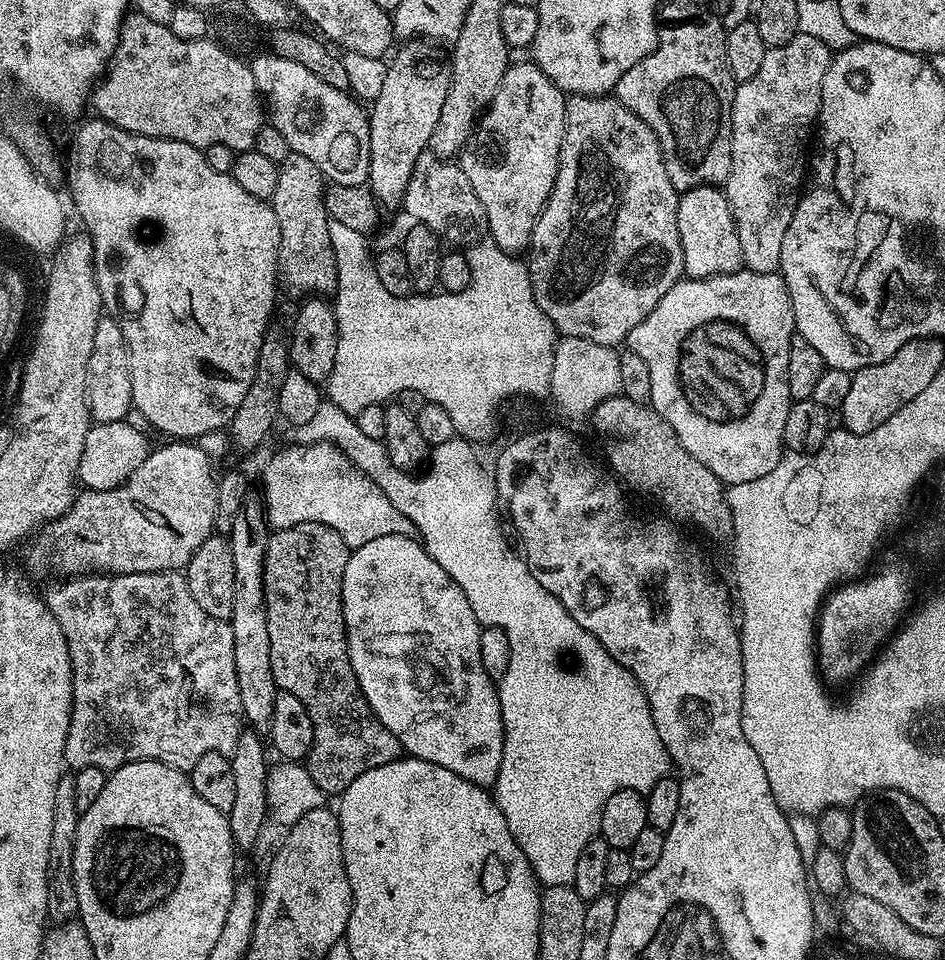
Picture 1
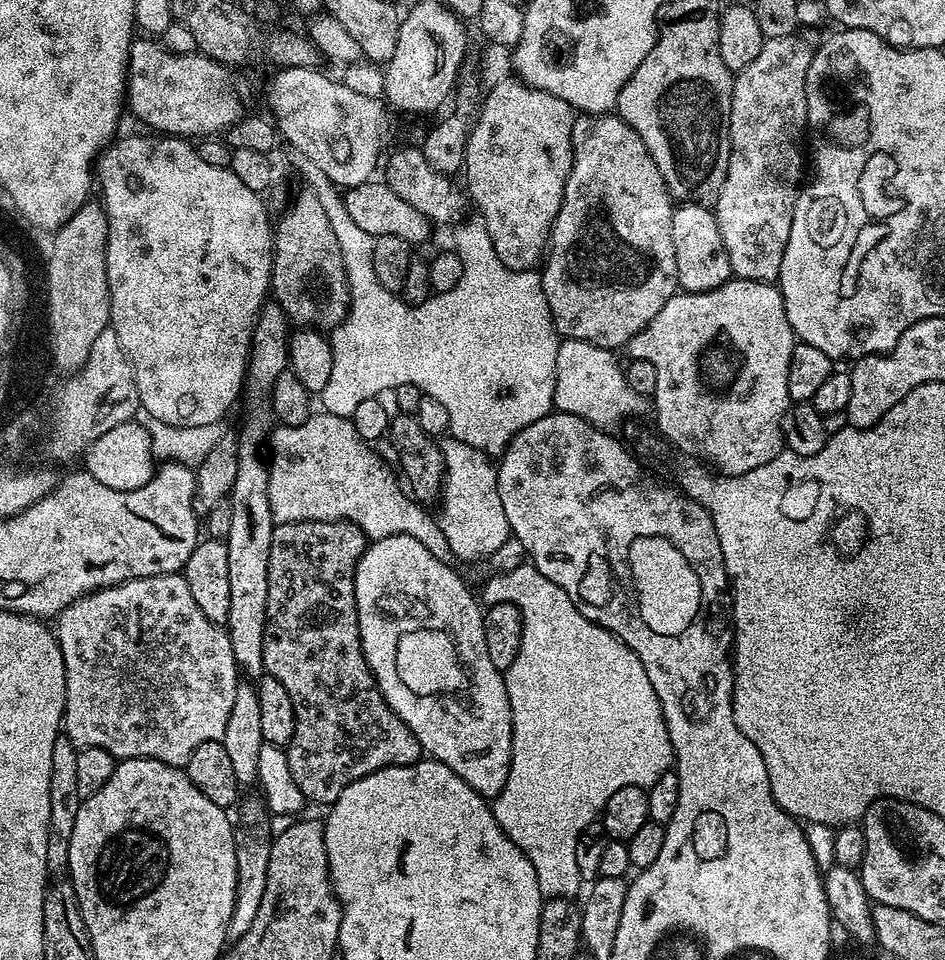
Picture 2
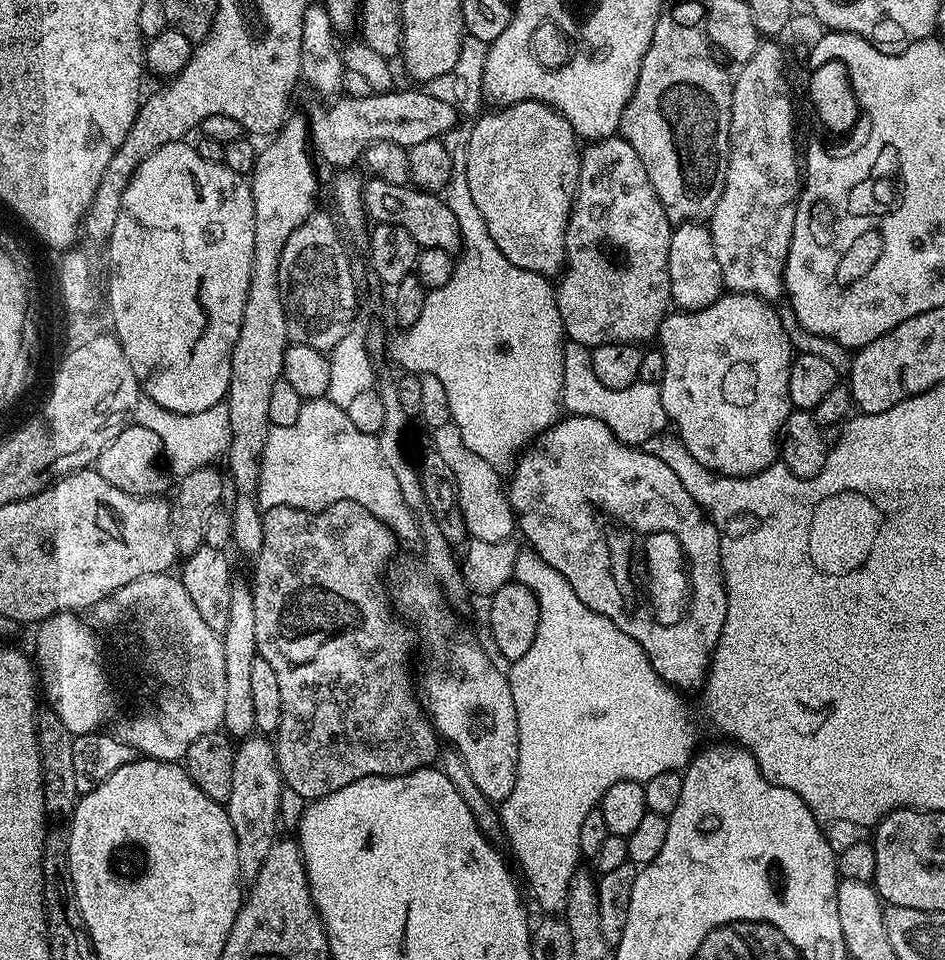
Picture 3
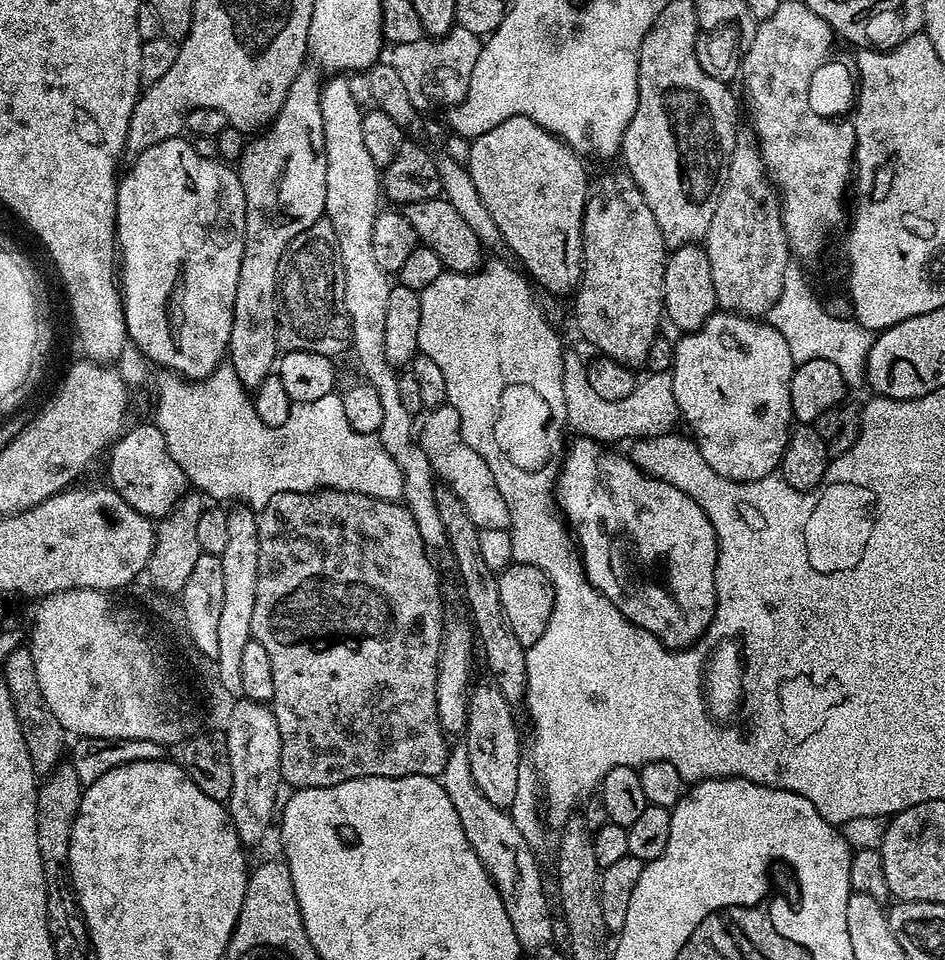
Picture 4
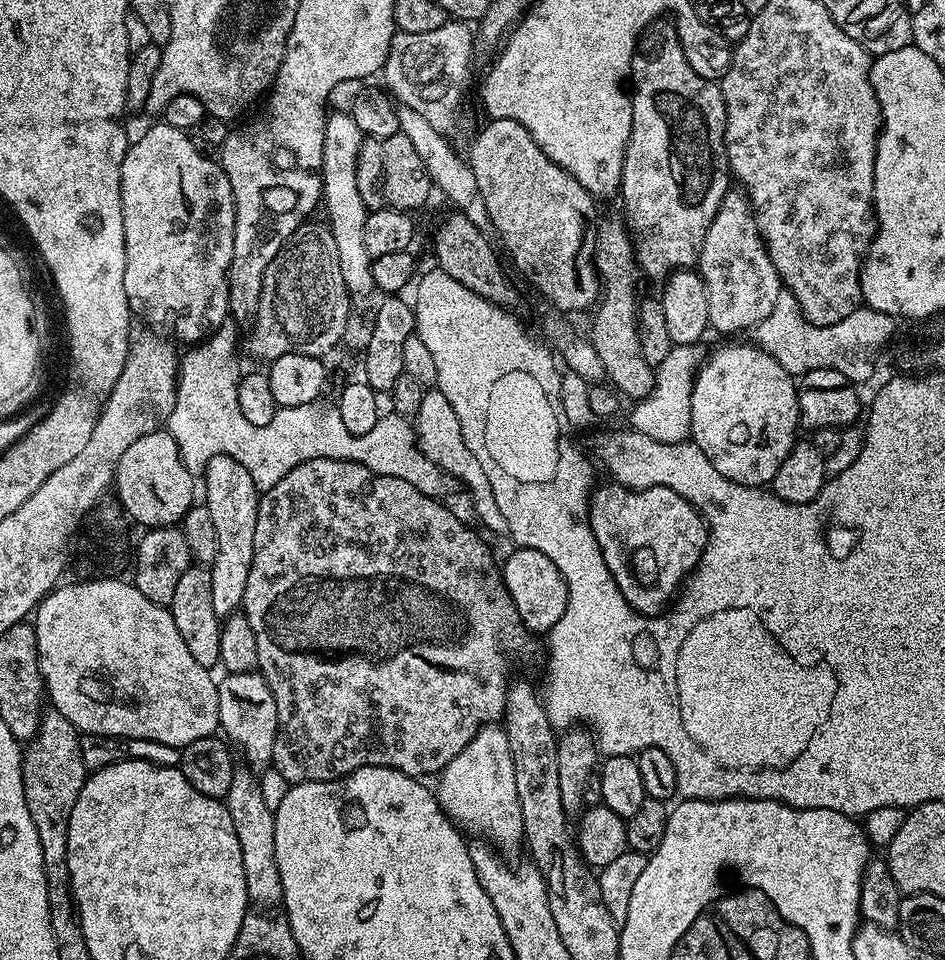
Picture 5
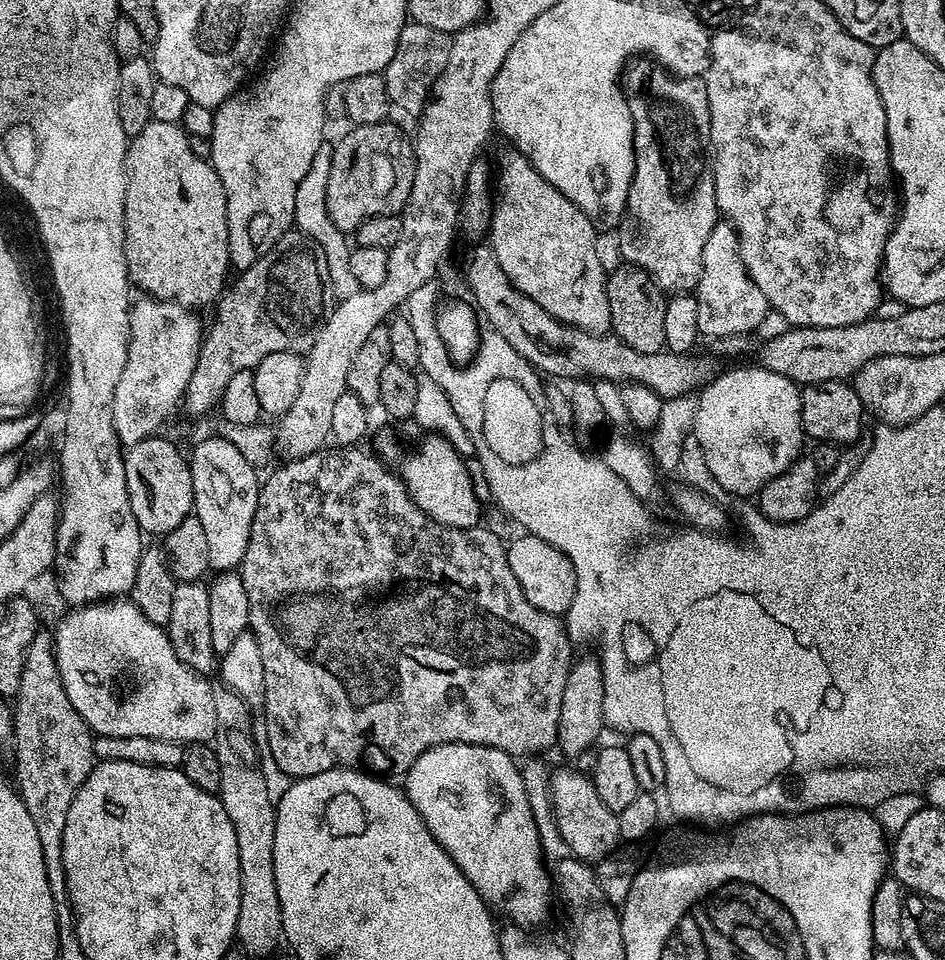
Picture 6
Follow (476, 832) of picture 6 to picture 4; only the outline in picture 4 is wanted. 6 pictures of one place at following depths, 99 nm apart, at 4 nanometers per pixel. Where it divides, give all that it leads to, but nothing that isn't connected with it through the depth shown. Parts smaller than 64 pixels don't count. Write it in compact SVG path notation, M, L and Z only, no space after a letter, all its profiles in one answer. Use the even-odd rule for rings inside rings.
M485 682L481 688L473 687L468 702L466 743L470 754L470 770L478 790L500 808L511 809L516 792L520 789L520 732L512 717L513 705L502 698L500 689Z

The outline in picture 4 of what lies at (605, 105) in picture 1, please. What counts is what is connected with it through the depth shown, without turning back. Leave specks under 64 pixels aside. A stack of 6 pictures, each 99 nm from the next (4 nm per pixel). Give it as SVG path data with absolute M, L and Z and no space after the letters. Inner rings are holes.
M619 170L620 172L604 172L600 177L593 179L590 184L590 191L588 194L588 201L584 207L584 221L582 222L582 246L584 247L584 274L580 277L580 287L576 289L574 293L574 299L576 299L576 328L580 331L580 336L588 344L593 344L596 347L595 351L602 356L609 356L612 360L617 360L619 364L625 366L633 366L632 364L643 365L648 359L648 351L650 346L656 339L658 339L658 333L656 332L660 328L660 320L662 324L662 317L664 316L664 262L666 259L666 245L662 238L662 230L658 230L658 222L654 222L654 214L650 210L650 206L646 206L646 198L642 198L642 190L638 190L638 186L634 182L634 178L629 174L627 170Z

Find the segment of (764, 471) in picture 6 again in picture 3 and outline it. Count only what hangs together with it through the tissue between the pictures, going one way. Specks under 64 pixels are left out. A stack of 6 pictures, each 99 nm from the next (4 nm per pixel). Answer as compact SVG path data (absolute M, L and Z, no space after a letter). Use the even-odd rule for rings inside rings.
M733 292L731 294L725 294L719 296L717 300L710 306L706 306L702 310L697 312L682 312L679 310L669 311L668 315L664 317L662 323L660 323L660 331L658 333L658 351L666 358L666 374L662 378L660 385L660 397L662 398L662 406L666 410L671 427L678 433L678 437L681 442L686 446L686 450L690 450L690 454L694 454L694 458L698 458L698 462L702 462L702 466L706 466L712 472L719 472L721 476L753 476L758 474L762 470L766 470L770 465L777 463L778 460L778 437L781 435L784 423L788 421L788 413L790 411L790 405L788 402L788 379L790 378L790 370L788 367L792 365L794 359L794 345L790 339L790 333L784 329L784 322L781 313L776 313L771 303L767 300L761 300L758 296L747 296L741 292Z

